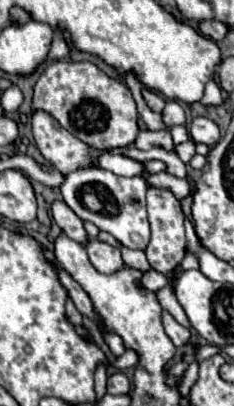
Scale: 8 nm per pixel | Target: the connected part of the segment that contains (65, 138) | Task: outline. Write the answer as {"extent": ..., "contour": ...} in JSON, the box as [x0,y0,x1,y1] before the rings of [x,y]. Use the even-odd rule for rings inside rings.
{"extent":[32,111,104,173],"contour":[[[34,111],[32,133],[42,157],[60,173],[96,167],[98,157],[104,153],[78,141],[72,133],[62,129],[60,123],[44,111]]]}

